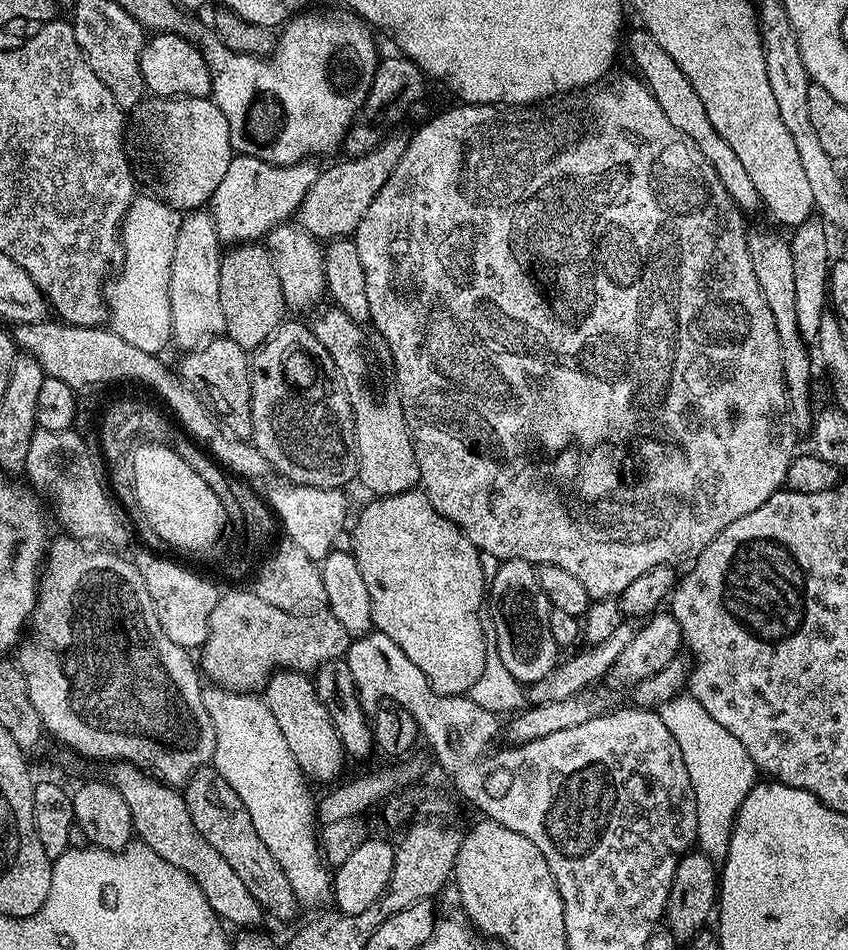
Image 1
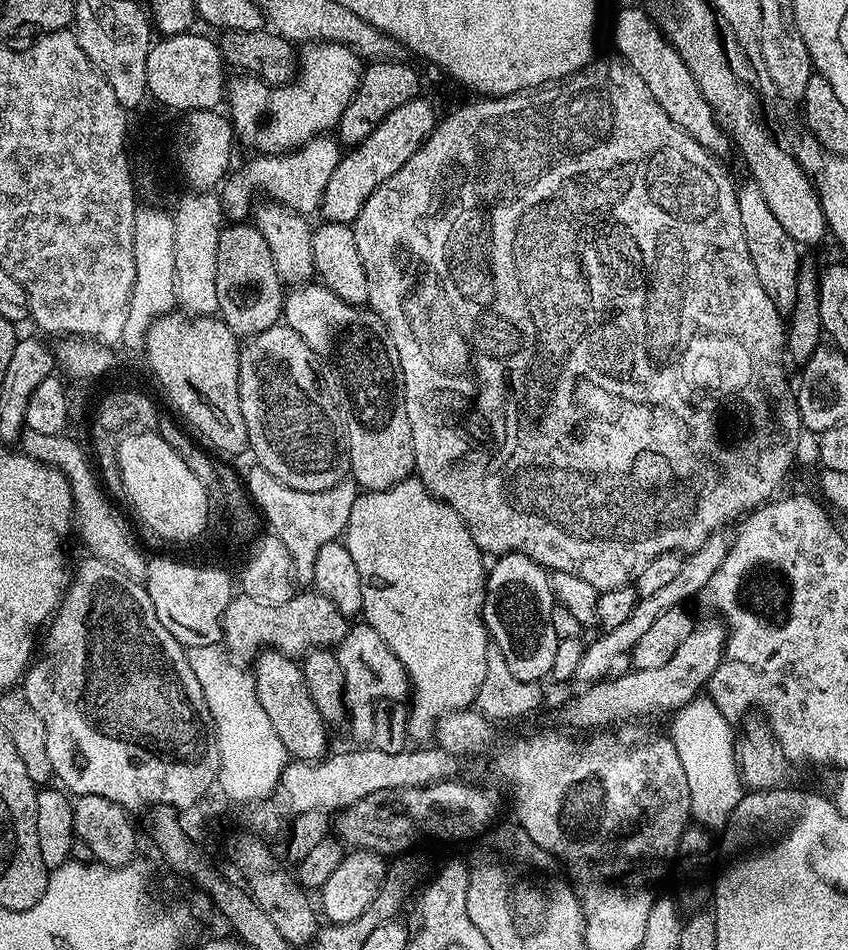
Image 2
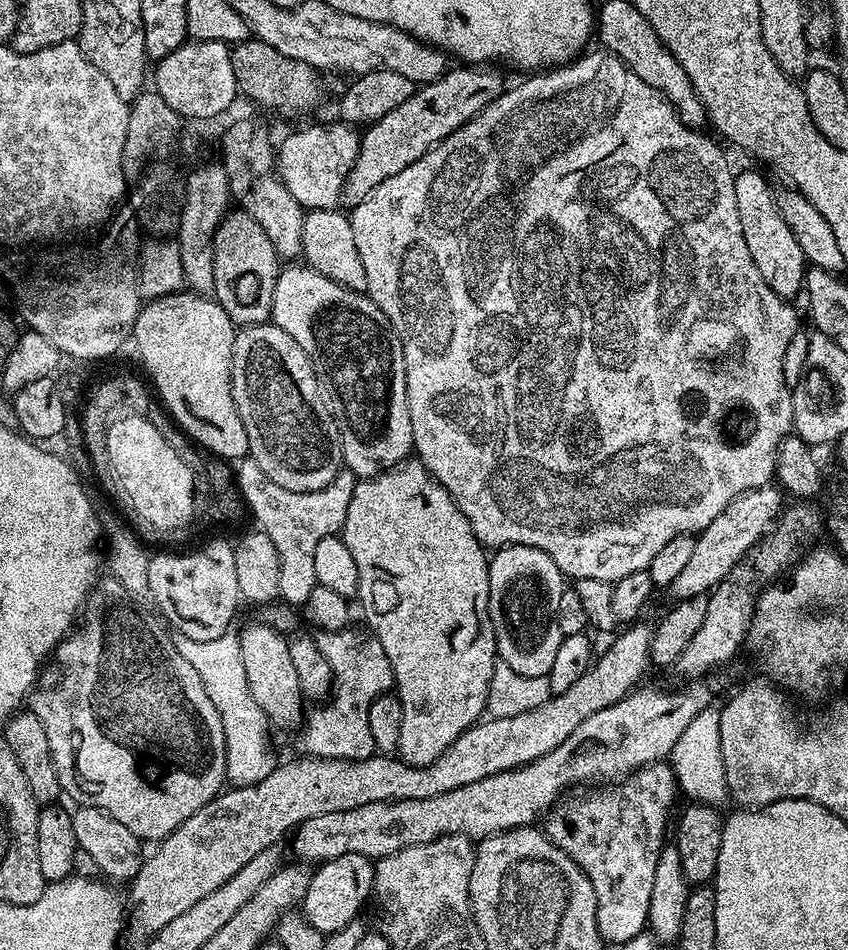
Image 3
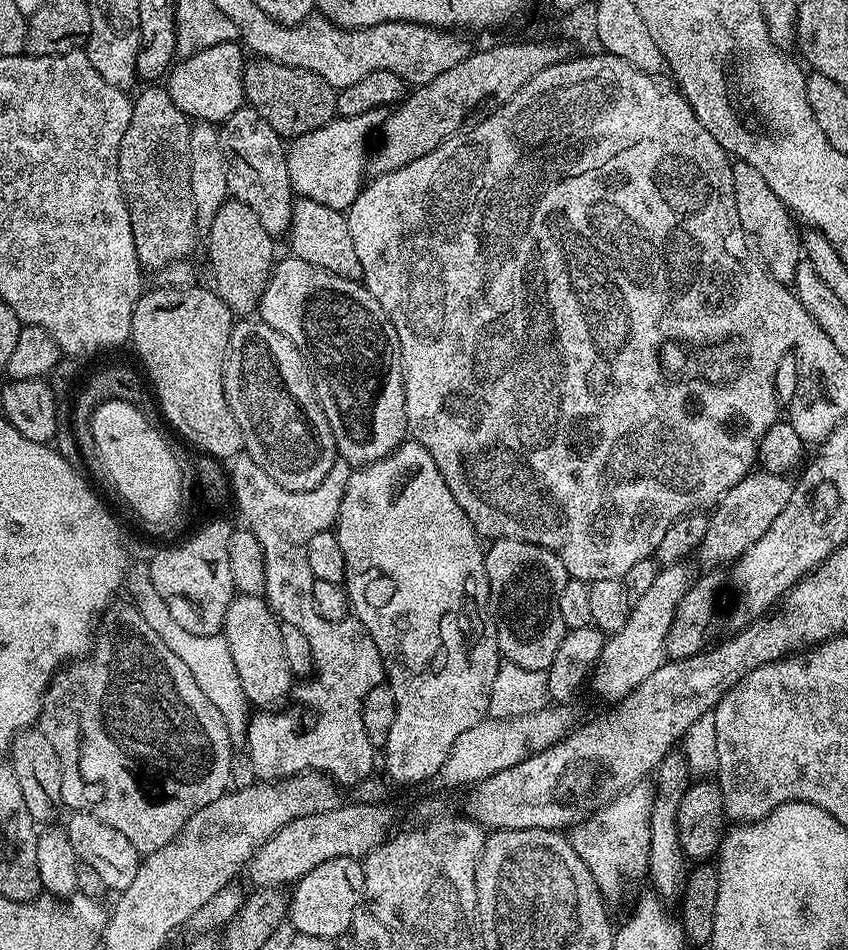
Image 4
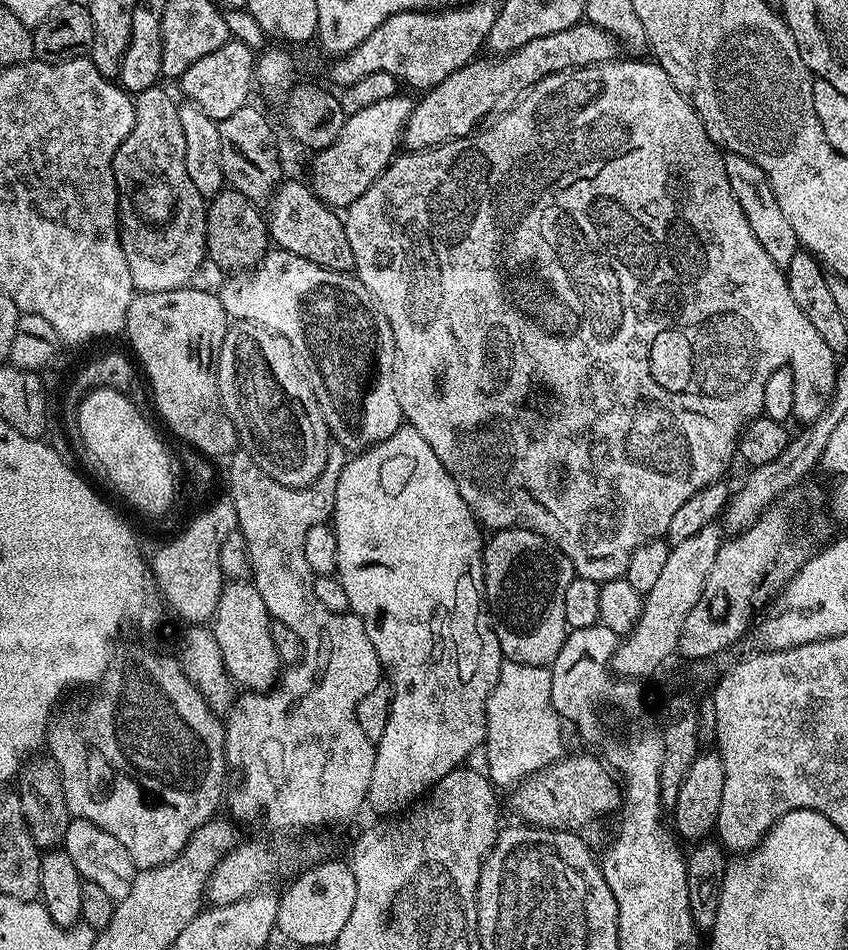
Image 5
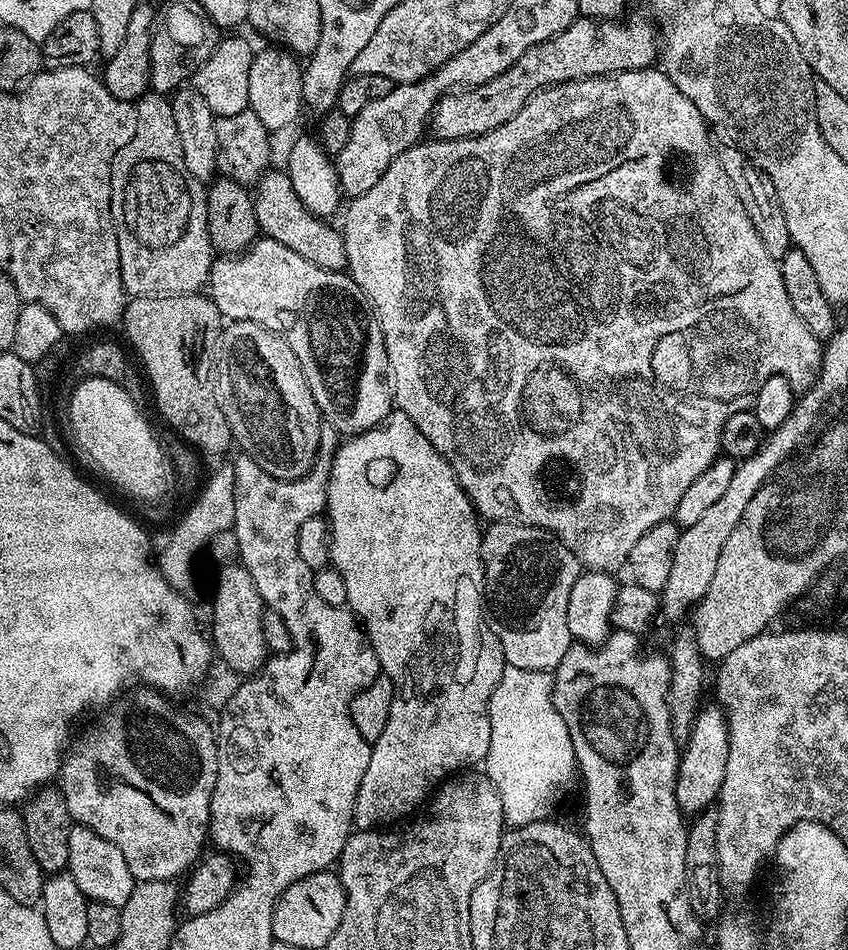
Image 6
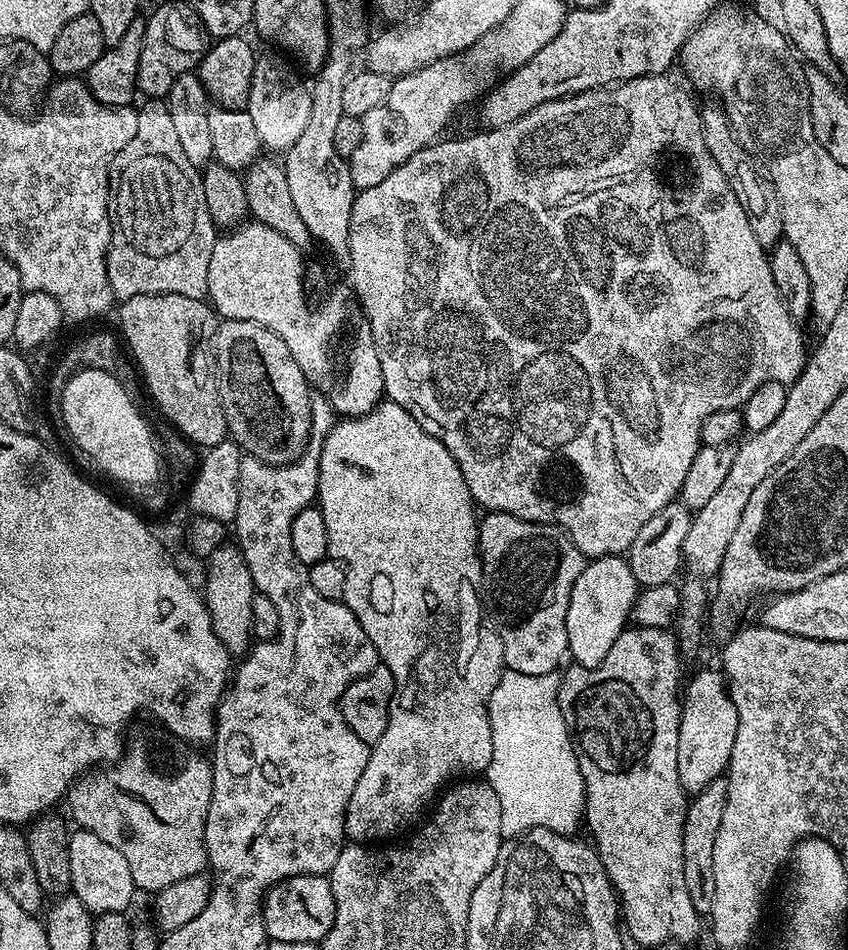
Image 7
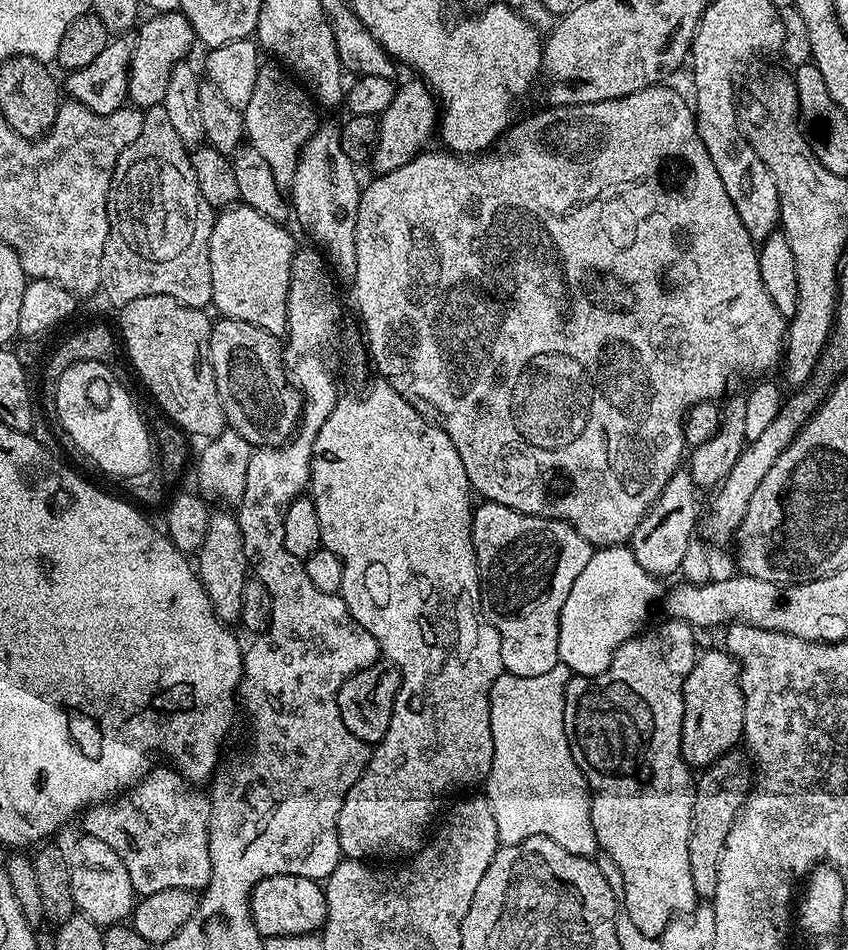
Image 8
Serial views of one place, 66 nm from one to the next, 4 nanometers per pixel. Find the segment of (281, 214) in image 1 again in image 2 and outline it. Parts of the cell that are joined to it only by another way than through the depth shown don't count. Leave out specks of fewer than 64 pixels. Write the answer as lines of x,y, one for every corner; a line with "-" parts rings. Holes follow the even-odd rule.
328,134
316,136
292,152
253,155
253,160
241,172
233,171
219,189
225,217
232,222
247,221
257,199
256,192
261,192
264,195
261,197
282,204
292,212
311,217
324,202
326,182
330,182
330,176
334,174
341,155
341,145

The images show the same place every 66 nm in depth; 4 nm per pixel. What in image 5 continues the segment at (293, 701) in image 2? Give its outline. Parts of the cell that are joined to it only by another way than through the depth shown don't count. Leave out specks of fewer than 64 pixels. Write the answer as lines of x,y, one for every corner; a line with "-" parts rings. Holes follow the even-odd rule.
247,579
225,583
210,621
210,631
218,642
218,650
222,650
226,670
239,687
241,684
241,689
267,692
281,675
282,662
278,658
278,650
274,650
272,621
255,584

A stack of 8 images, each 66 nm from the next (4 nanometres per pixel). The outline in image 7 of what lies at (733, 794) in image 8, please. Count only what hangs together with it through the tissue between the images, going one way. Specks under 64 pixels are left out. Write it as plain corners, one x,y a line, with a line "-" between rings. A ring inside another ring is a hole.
727,779
710,782
706,790
689,799
682,826
682,874
686,877
686,890
690,890
690,902
694,902
694,910
701,914
711,913
714,906
714,838
718,838
718,825
722,822
722,810
726,810
727,794

